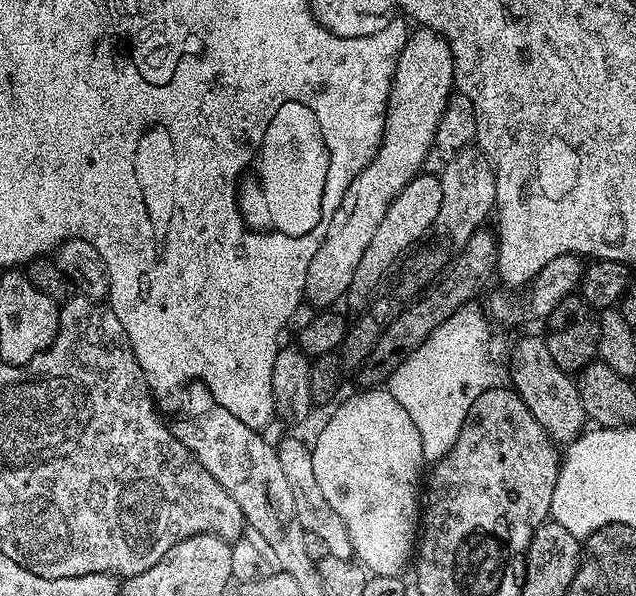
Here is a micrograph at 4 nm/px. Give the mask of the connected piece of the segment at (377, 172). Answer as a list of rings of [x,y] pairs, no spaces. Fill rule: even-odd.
[[[417,28],[410,33],[405,40],[403,52],[399,52],[398,67],[395,68],[394,84],[397,87],[395,96],[391,99],[391,112],[389,123],[391,125],[391,138],[387,140],[387,148],[383,160],[374,163],[370,170],[363,174],[361,184],[353,191],[353,195],[347,198],[345,206],[341,206],[341,214],[333,218],[333,228],[329,229],[329,234],[319,244],[319,250],[311,259],[311,266],[307,268],[307,284],[305,285],[305,298],[313,301],[317,308],[329,308],[346,297],[351,288],[351,280],[355,280],[355,268],[359,268],[359,259],[363,257],[363,251],[367,244],[371,244],[375,237],[375,231],[379,228],[383,216],[387,216],[387,208],[395,196],[405,185],[422,173],[425,157],[431,154],[437,140],[437,129],[439,120],[443,120],[443,112],[447,108],[449,98],[455,92],[453,85],[453,57],[451,48],[445,38],[438,36],[434,30]]]

